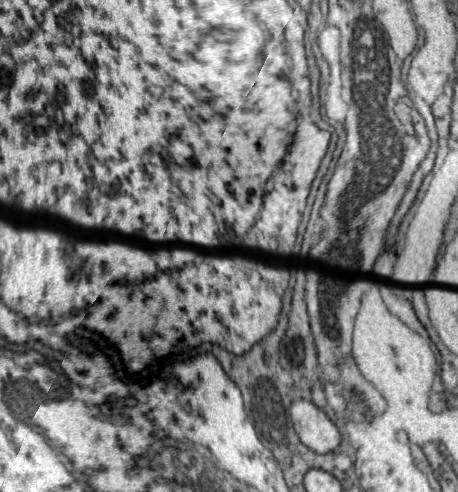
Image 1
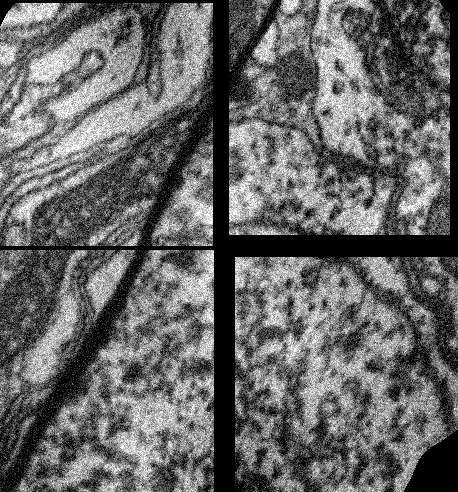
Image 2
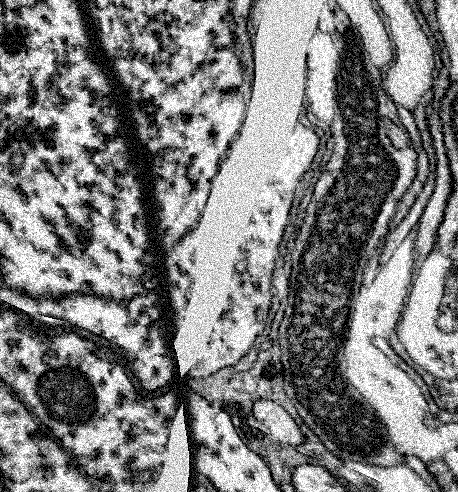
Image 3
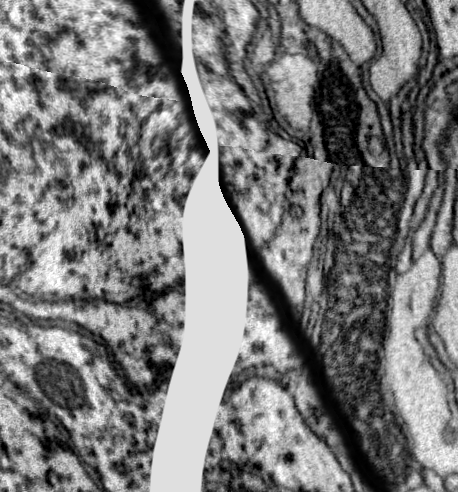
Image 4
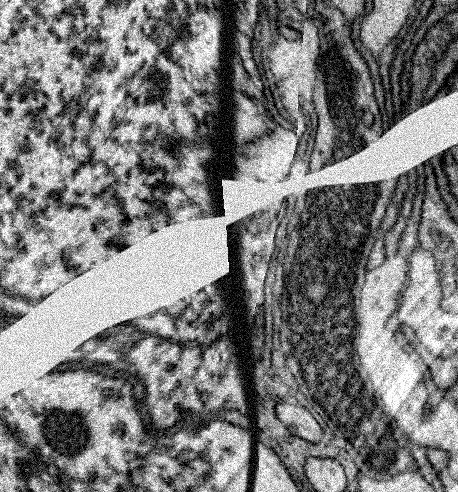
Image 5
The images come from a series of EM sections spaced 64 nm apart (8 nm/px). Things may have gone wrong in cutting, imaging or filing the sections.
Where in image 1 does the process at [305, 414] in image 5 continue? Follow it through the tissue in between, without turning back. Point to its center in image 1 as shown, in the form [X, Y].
[317, 433]

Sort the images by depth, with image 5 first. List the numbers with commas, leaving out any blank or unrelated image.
5, 4, 3, 2, 1

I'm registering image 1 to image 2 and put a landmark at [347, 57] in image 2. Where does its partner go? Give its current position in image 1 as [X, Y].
[244, 464]

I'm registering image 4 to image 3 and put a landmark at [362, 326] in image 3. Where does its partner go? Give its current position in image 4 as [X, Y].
[399, 316]

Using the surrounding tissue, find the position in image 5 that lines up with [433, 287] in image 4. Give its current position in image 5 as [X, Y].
[402, 283]

